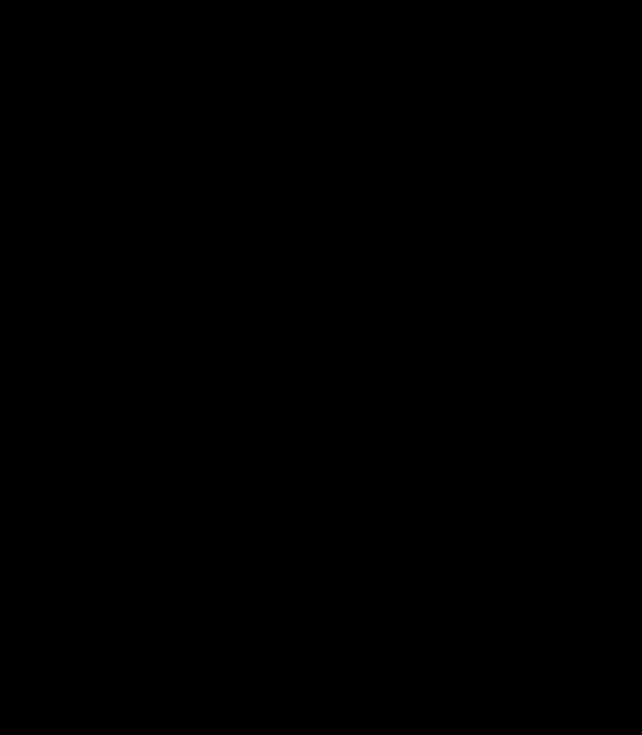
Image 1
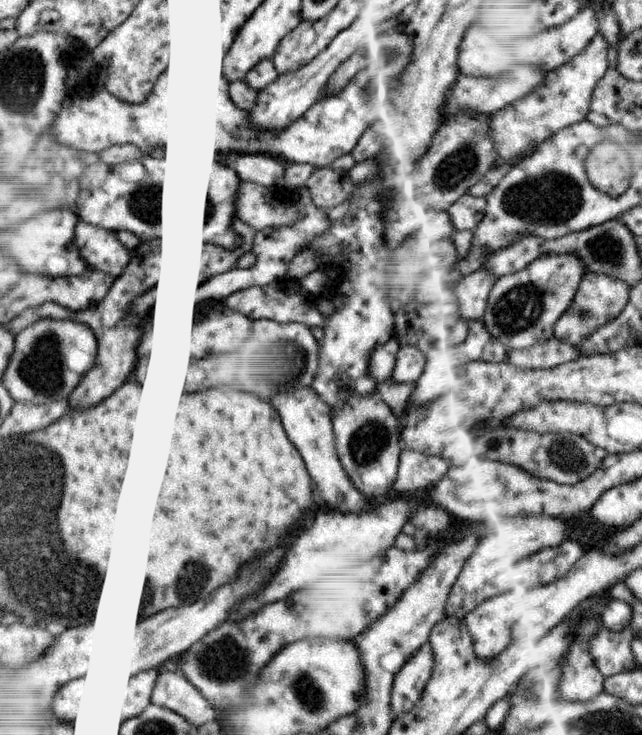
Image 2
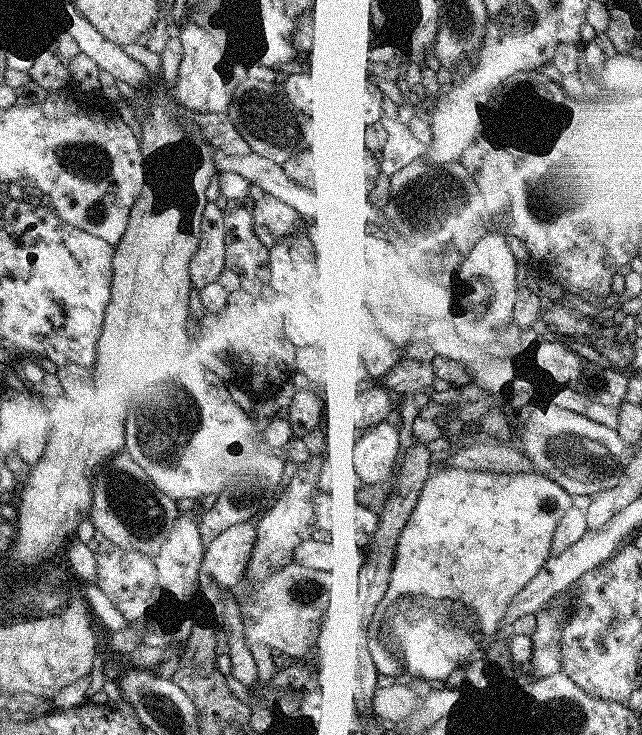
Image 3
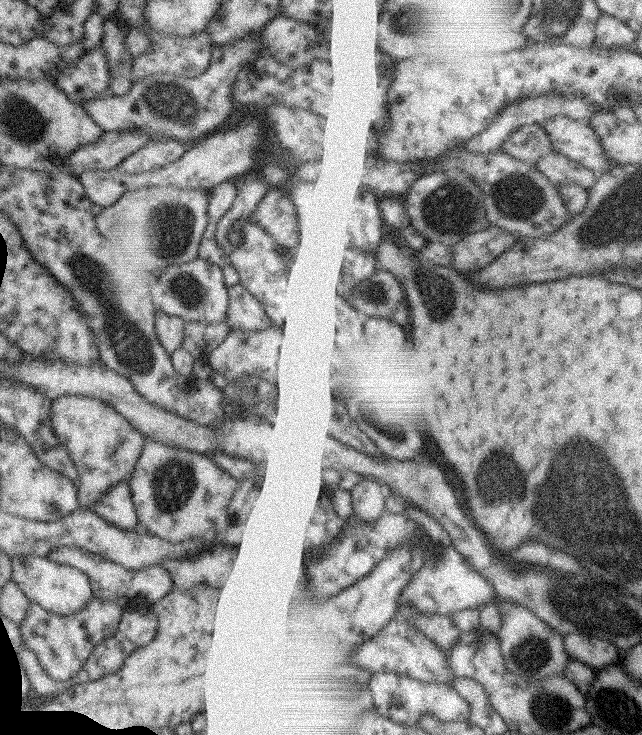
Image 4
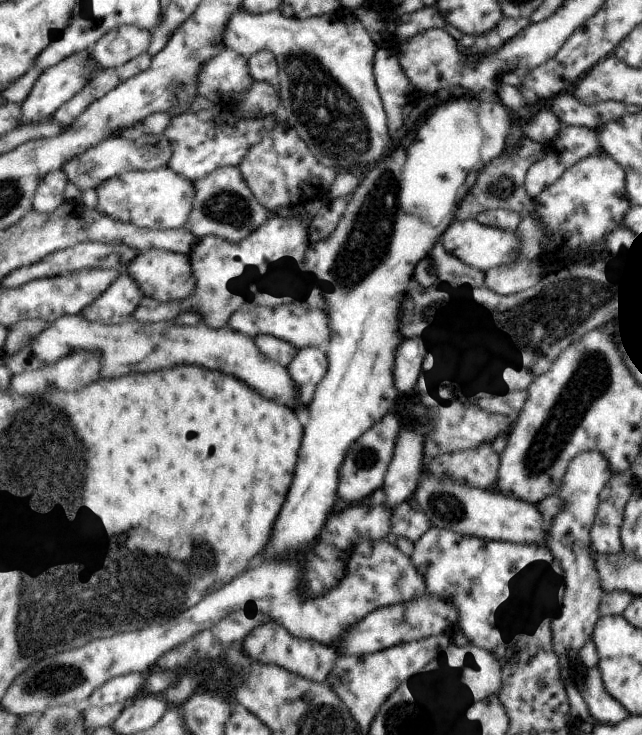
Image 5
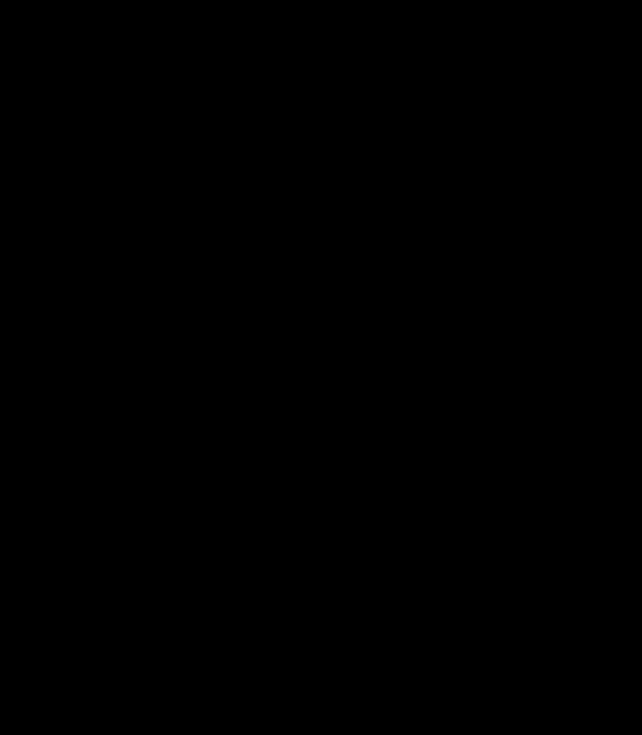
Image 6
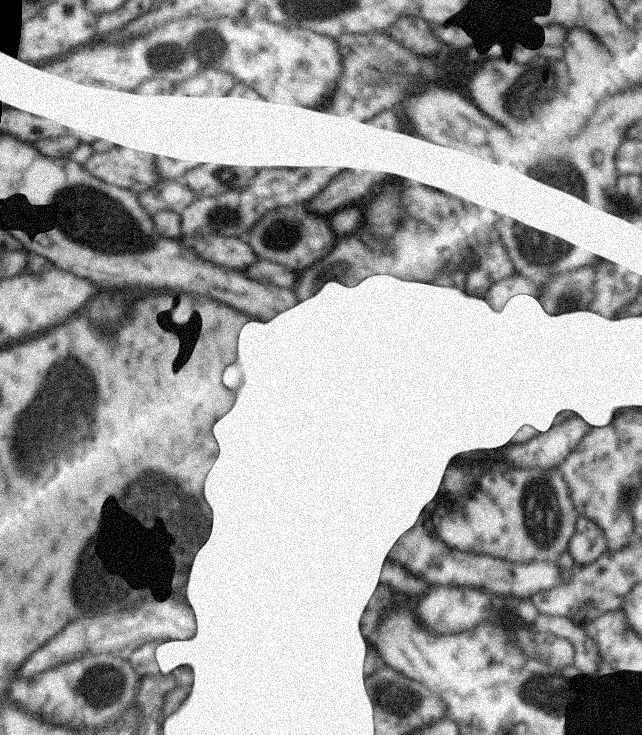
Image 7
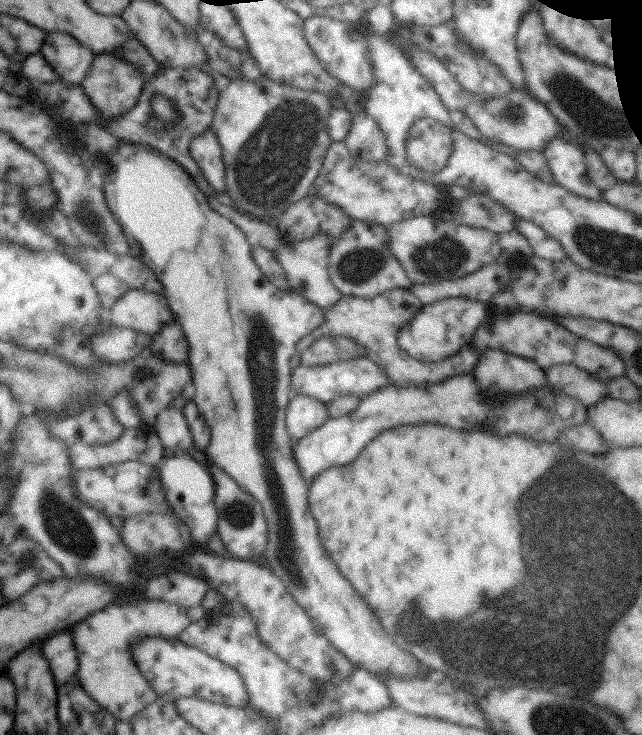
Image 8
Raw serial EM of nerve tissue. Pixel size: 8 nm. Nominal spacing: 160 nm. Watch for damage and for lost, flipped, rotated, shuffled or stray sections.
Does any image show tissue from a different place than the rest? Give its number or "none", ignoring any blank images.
3

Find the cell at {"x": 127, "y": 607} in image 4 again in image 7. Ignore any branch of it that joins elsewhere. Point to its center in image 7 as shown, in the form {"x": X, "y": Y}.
{"x": 601, "y": 587}

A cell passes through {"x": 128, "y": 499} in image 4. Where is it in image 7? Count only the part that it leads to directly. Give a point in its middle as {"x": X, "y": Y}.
{"x": 591, "y": 543}

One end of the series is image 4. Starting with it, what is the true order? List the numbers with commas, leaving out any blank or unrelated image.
4, 7, 5, 8, 2

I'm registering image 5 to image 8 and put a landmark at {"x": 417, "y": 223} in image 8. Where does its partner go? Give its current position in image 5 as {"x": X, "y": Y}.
{"x": 187, "y": 171}

